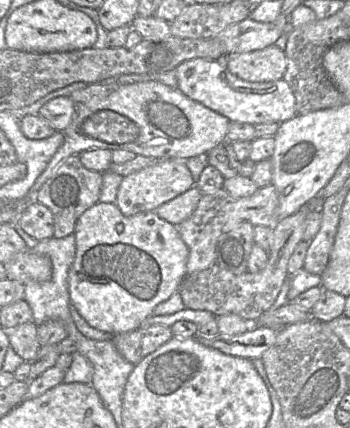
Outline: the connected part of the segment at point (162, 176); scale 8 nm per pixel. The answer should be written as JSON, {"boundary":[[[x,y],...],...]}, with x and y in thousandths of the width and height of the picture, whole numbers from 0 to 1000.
{"boundary":[[[477,371],[351,414],[329,472],[349,500],[380,505],[400,495],[440,493],[463,477],[557,435],[549,407],[531,386],[531,374]]]}

